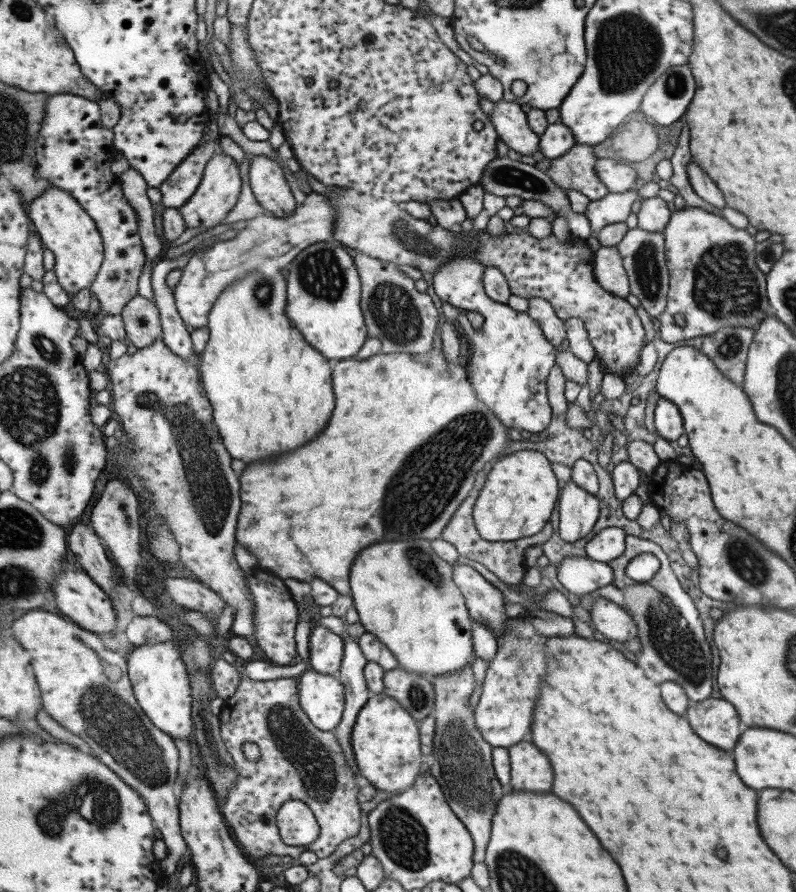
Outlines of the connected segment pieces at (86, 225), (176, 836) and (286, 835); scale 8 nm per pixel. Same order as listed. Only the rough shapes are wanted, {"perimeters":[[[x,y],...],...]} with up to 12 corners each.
{"perimeters":[[[68,190],[27,202],[70,294],[91,288],[104,237]],[[54,608],[13,632],[45,712],[148,804],[172,874],[187,852],[177,748],[127,661]],[[287,800],[276,827],[287,845],[305,845],[318,835],[309,807]]]}

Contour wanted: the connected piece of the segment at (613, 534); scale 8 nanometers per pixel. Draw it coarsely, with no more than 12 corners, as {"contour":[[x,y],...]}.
{"contour":[[605,527],[585,540],[586,557],[609,563],[625,549],[622,527]]}

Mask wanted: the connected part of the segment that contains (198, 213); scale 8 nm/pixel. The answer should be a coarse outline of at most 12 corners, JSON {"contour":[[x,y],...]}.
{"contour":[[215,153],[178,208],[185,228],[223,222],[240,186],[233,158]]}

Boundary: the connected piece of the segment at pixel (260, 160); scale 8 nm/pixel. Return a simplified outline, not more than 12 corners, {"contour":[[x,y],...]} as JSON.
{"contour":[[252,154],[249,188],[259,206],[285,218],[296,207],[279,163]]}

